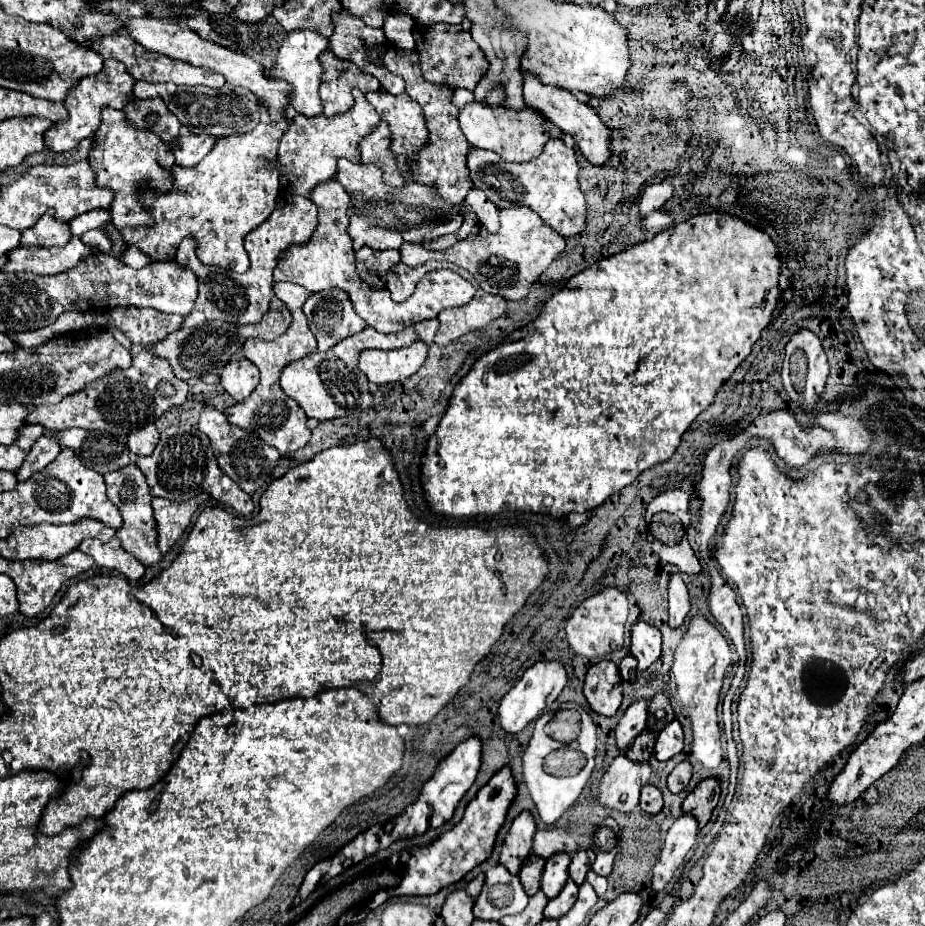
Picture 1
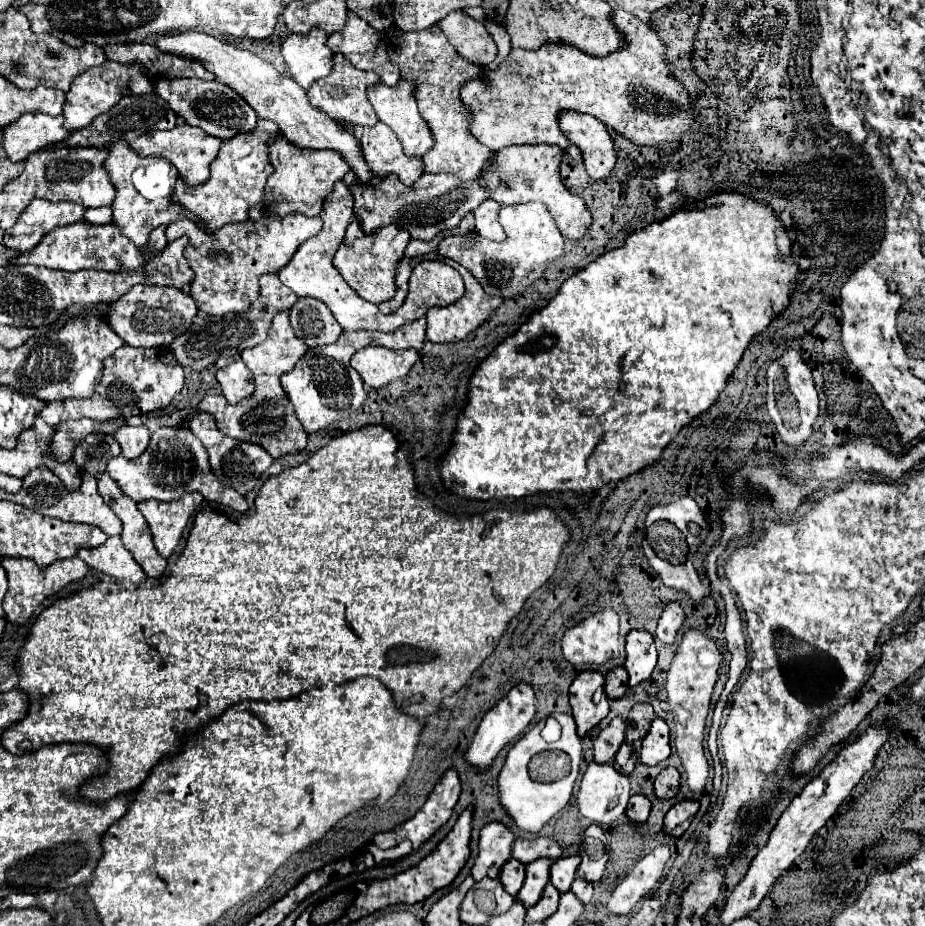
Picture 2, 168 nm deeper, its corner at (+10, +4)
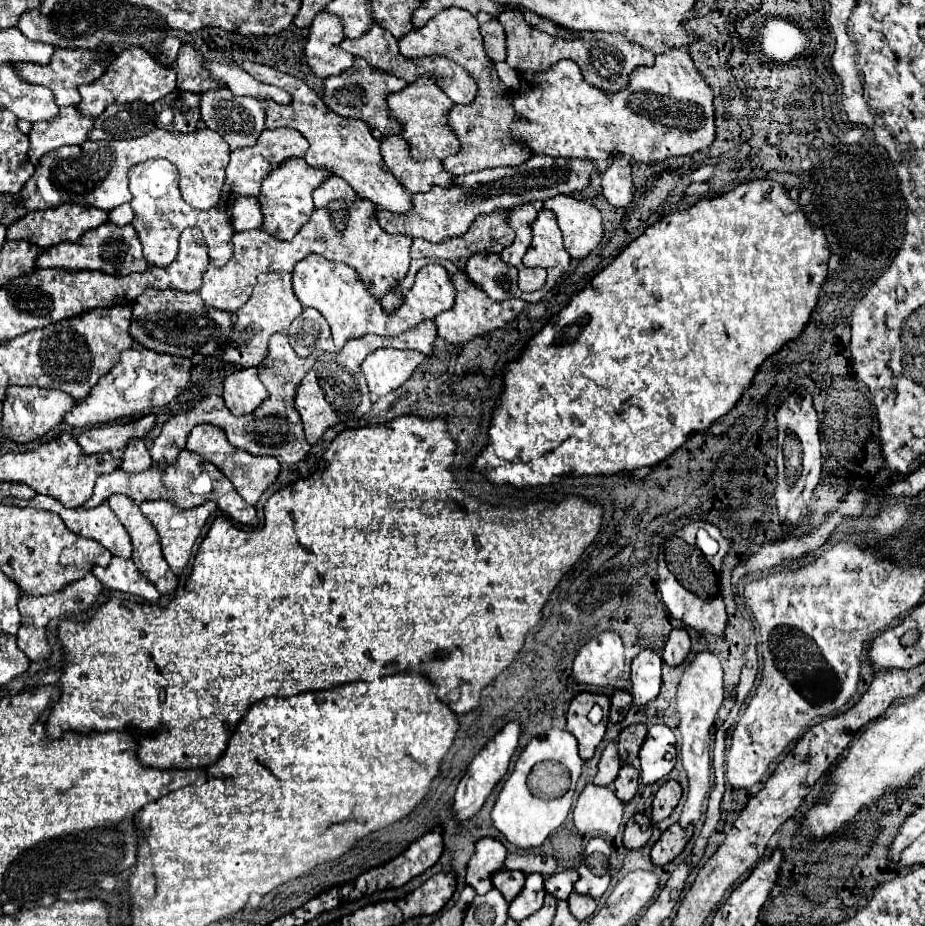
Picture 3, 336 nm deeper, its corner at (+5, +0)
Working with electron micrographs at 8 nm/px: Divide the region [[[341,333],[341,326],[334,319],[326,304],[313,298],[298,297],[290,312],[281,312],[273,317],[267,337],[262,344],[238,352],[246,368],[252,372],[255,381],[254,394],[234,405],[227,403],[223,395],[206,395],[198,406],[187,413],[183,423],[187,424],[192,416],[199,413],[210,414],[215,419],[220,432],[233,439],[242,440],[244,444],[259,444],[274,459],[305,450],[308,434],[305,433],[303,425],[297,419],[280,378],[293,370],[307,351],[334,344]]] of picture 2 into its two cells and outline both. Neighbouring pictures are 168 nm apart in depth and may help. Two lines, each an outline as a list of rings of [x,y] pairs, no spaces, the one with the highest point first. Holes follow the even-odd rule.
[[[298,297],[289,317],[294,336],[310,349],[334,344],[342,333],[326,304],[313,298]]]
[[[281,312],[273,317],[267,337],[262,344],[245,348],[238,355],[252,372],[255,381],[254,394],[238,404],[229,404],[223,395],[206,395],[198,406],[192,408],[184,417],[183,423],[190,422],[192,416],[207,413],[213,416],[220,432],[233,439],[242,440],[244,444],[253,443],[262,446],[270,456],[281,458],[287,454],[297,454],[307,447],[308,434],[297,419],[291,402],[284,392],[280,378],[293,370],[301,357],[305,356],[310,348],[305,342],[294,336],[290,324],[289,312]]]

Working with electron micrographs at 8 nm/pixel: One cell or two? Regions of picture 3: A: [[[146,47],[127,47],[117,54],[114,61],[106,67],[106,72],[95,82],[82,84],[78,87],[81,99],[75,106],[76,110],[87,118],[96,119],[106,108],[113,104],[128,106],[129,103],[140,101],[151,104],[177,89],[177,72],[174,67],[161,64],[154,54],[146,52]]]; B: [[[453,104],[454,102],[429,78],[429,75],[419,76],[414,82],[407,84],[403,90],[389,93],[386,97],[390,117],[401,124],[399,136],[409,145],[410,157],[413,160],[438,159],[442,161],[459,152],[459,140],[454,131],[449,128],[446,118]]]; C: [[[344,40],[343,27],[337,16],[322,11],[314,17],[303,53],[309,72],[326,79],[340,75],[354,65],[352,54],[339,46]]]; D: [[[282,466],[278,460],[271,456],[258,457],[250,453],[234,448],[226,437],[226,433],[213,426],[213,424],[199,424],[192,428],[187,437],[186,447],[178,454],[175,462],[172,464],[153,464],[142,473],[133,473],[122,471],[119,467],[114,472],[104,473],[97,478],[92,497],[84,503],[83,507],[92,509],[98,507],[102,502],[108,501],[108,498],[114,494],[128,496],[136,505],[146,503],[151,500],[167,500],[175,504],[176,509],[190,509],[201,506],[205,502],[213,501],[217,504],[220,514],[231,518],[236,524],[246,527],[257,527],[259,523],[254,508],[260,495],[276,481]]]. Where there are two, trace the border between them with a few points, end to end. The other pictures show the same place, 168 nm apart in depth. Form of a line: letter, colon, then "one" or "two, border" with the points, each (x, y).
A: one
B: one
C: one
D: two, border (184, 447), (196, 451), (211, 462), (230, 481), (235, 491), (246, 502), (253, 505)

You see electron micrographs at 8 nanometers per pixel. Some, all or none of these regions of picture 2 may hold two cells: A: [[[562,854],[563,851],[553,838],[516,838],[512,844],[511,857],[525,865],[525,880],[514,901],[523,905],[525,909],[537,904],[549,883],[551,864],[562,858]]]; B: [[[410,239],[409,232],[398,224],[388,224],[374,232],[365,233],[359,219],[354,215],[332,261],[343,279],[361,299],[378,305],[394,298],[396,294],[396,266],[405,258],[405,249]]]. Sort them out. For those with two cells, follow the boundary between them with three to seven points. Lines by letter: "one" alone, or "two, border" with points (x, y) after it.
A: two, border (552, 861), (548, 858), (538, 858), (529, 861), (525, 865)
B: one

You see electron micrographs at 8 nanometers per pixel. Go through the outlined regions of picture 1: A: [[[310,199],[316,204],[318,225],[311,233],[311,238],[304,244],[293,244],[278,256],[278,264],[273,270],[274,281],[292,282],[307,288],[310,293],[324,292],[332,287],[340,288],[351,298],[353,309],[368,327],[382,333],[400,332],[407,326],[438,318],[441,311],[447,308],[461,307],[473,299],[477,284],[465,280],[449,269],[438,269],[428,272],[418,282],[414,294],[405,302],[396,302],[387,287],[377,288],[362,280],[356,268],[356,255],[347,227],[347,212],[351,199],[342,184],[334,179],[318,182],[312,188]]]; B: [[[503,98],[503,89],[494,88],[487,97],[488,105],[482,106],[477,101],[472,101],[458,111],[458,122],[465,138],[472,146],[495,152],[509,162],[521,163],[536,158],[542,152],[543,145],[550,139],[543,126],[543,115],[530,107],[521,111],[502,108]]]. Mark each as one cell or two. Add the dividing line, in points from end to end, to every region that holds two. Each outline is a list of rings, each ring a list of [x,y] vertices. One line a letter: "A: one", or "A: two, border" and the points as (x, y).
A: one
B: one

